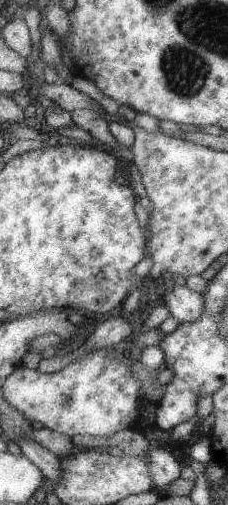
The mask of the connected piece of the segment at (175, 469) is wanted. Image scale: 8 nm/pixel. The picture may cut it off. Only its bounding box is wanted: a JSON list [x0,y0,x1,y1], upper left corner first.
[148,448,183,489]

